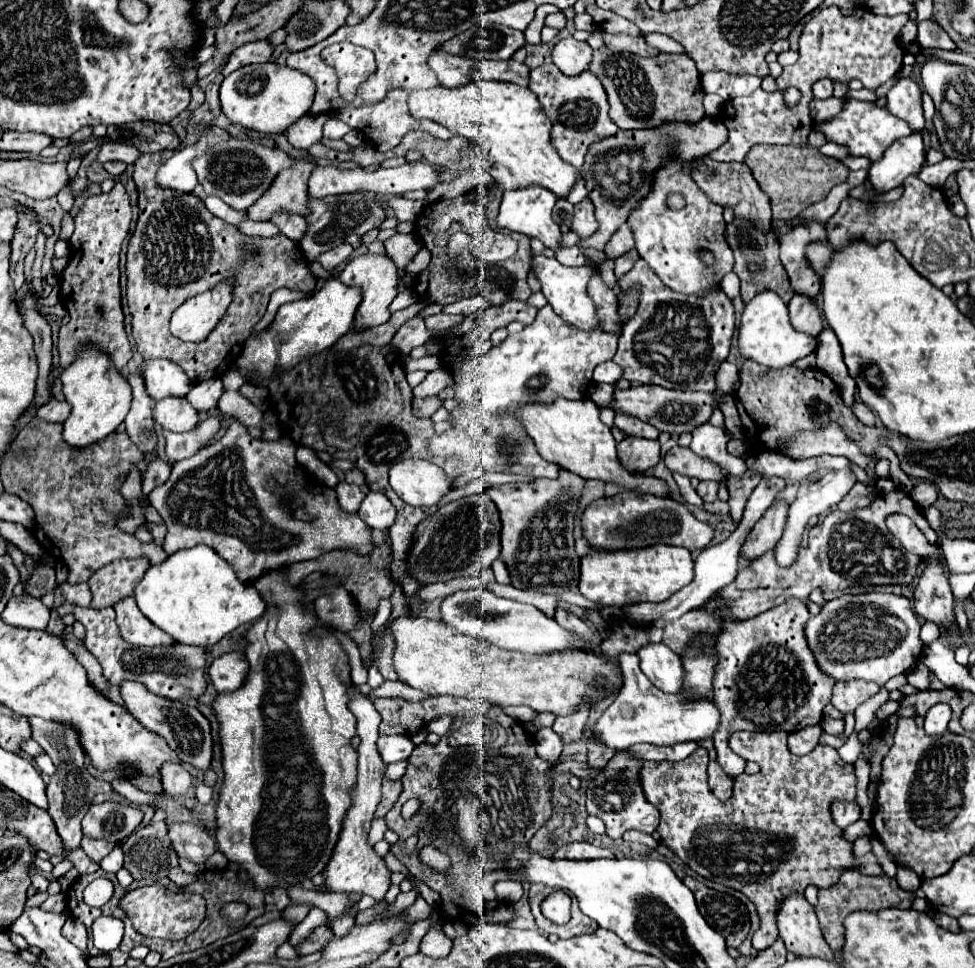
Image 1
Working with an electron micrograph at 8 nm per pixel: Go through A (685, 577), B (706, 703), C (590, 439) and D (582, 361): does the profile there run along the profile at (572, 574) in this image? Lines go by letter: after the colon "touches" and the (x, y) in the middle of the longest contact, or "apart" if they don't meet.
A: touches (579, 574)
B: apart
C: touches (574, 473)
D: touches (550, 478)

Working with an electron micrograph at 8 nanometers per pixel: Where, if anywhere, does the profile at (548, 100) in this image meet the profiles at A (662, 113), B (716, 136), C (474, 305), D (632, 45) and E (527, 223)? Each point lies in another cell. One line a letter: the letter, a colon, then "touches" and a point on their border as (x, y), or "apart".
A: touches (606, 97)
B: touches (596, 142)
C: apart
D: apart
E: apart

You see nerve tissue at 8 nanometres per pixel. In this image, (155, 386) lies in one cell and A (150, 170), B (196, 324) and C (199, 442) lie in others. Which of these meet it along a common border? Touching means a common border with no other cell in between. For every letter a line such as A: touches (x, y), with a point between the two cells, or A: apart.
A: touches (175, 364)
B: apart
C: apart

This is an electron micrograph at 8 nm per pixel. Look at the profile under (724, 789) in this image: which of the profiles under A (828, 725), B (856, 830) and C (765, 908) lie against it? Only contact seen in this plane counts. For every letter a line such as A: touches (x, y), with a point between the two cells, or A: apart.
A: apart
B: apart
C: touches (711, 790)

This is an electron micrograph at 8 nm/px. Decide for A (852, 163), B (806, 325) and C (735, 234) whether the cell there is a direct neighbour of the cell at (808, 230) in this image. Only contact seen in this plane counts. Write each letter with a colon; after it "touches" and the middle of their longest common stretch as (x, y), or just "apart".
A: apart
B: touches (807, 296)
C: touches (784, 267)

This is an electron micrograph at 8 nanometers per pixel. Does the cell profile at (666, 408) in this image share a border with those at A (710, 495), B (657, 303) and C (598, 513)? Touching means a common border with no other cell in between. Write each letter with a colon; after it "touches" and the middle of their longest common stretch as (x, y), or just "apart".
A: apart
B: touches (674, 388)
C: apart

